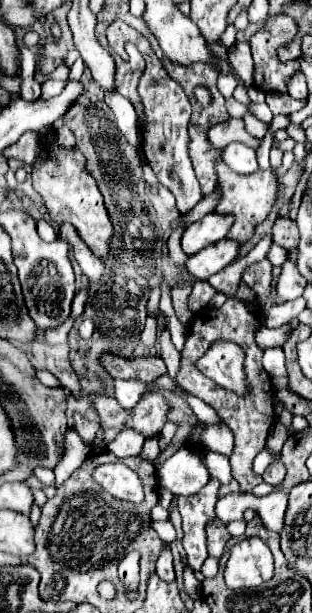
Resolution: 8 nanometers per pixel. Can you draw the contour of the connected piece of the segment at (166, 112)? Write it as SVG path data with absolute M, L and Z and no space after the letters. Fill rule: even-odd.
M146 51L146 69L138 83L138 95L142 103L144 113L144 127L142 127L142 149L146 159L150 161L150 167L154 169L158 181L172 191L176 197L176 205L180 213L190 211L200 199L200 183L194 175L192 161L188 157L188 119L190 119L190 101L184 93L184 89L168 77L166 69L162 67L160 59L154 55L154 51ZM150 81L156 81L158 85L152 87Z

